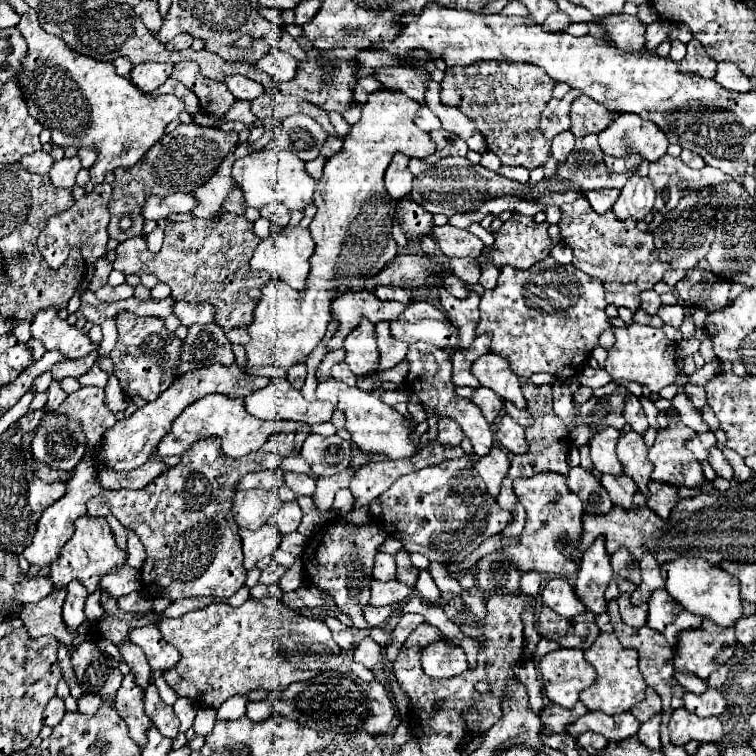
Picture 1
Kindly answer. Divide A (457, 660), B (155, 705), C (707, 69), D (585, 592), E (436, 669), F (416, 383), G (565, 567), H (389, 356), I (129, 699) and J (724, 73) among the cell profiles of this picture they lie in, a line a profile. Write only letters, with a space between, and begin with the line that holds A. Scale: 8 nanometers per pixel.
A E
B
C
D
F
G
H
I
J

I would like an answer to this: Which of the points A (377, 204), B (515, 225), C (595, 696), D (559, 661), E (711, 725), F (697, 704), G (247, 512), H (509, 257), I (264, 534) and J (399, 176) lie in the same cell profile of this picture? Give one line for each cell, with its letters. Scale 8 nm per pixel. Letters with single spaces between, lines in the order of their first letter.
A
B H
C
D
E
F
G
I
J

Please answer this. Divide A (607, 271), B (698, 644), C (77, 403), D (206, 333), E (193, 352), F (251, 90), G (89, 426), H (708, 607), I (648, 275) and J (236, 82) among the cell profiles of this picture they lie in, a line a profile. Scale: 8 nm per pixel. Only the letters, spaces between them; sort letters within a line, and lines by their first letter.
A I
B
C G
D E
F J
H

